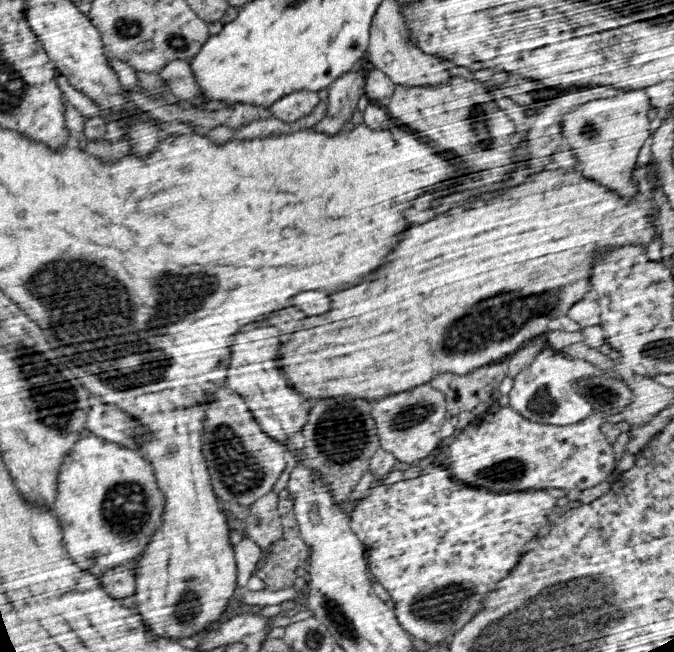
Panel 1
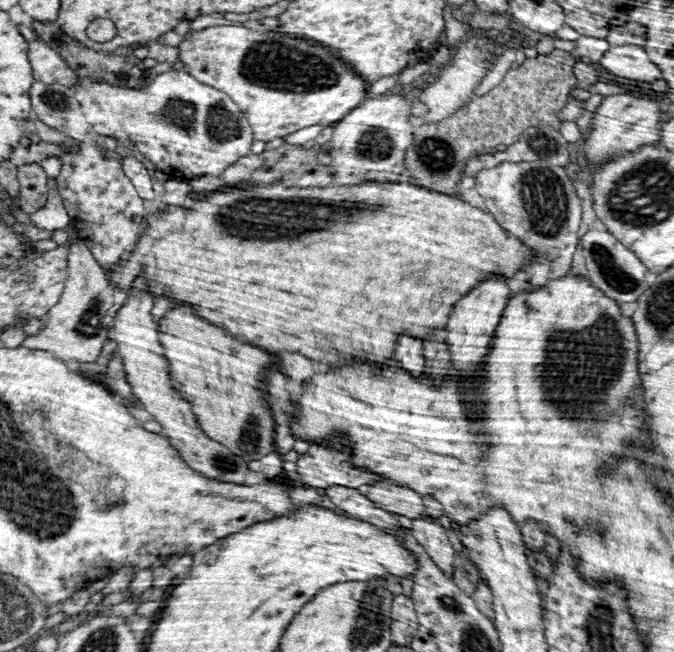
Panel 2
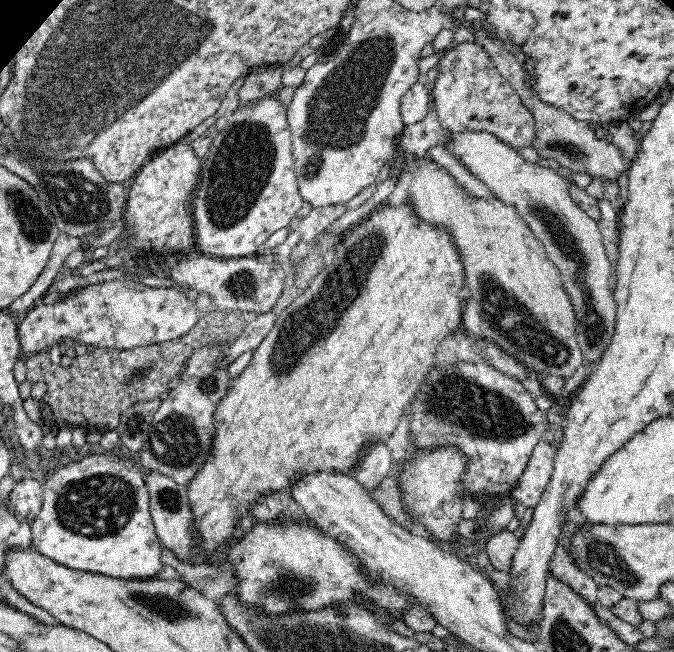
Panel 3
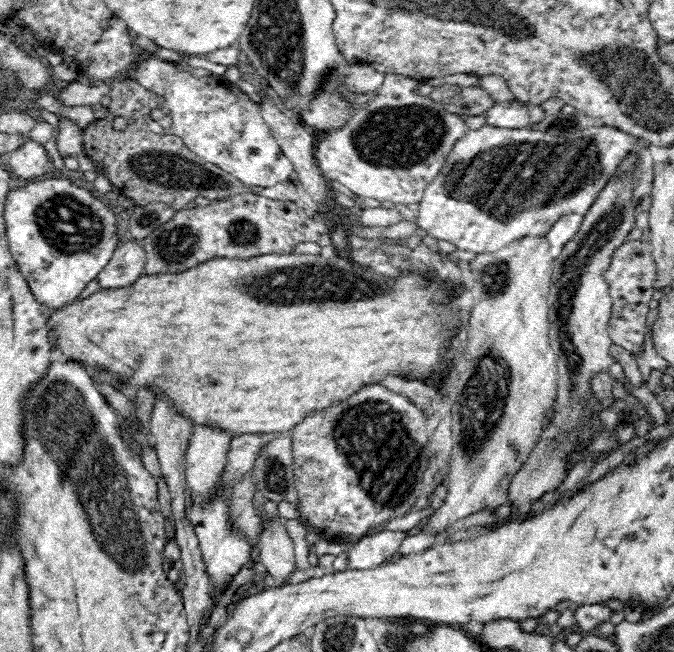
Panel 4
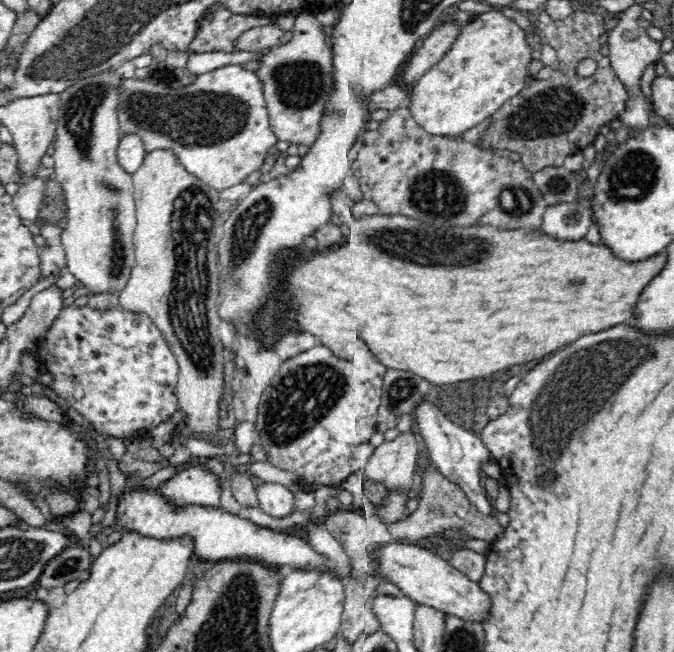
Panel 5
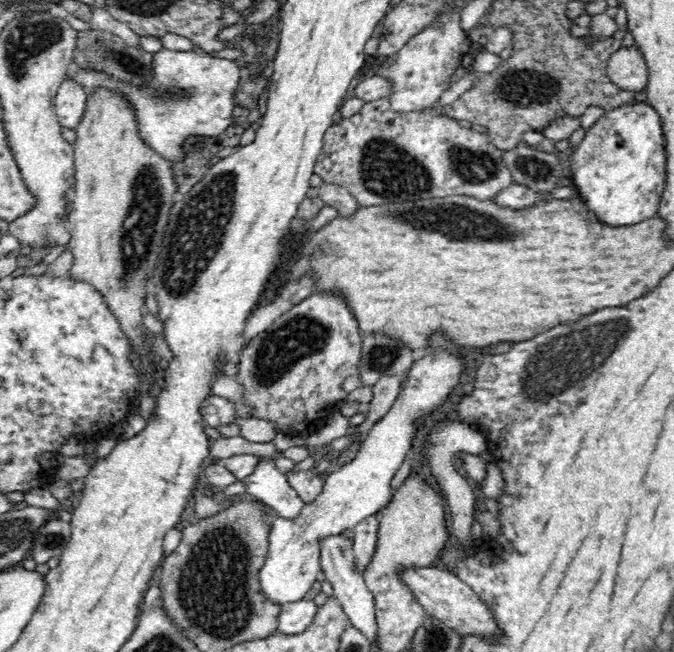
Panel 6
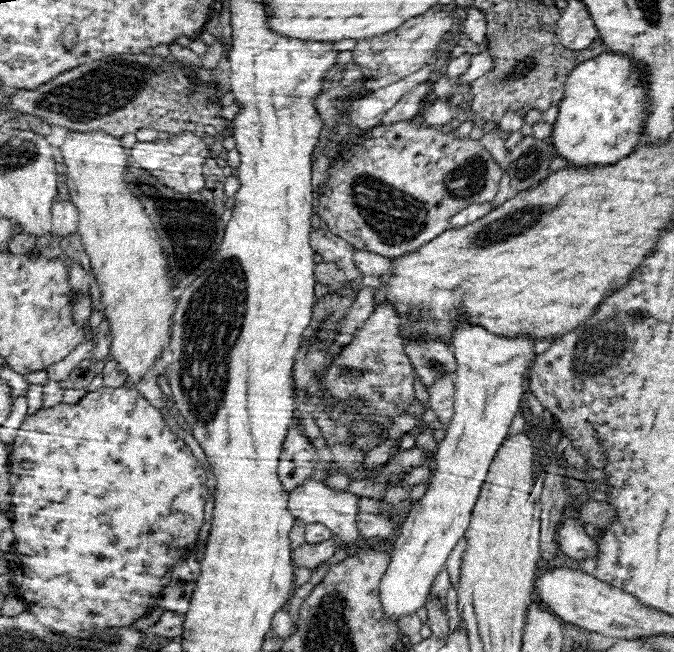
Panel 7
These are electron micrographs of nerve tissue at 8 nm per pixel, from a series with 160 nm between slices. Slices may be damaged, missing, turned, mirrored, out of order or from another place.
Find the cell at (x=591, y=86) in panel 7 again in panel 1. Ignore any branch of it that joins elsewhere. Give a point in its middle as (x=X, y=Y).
(x=107, y=502)

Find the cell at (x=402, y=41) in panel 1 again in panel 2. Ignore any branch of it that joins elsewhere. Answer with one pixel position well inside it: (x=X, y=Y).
(x=138, y=336)

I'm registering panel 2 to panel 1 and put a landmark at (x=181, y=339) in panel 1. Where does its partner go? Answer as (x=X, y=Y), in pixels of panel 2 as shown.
(x=526, y=329)

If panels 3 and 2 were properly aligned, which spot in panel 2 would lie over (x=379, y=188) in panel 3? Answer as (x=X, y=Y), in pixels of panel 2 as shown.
(x=212, y=198)

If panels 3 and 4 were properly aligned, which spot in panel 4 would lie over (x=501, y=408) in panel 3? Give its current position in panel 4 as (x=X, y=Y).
(x=398, y=477)

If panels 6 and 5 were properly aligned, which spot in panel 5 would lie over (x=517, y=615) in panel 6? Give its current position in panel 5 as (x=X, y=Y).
(x=541, y=630)

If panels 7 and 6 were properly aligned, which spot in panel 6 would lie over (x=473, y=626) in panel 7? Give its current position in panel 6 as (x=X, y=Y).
(x=355, y=615)

